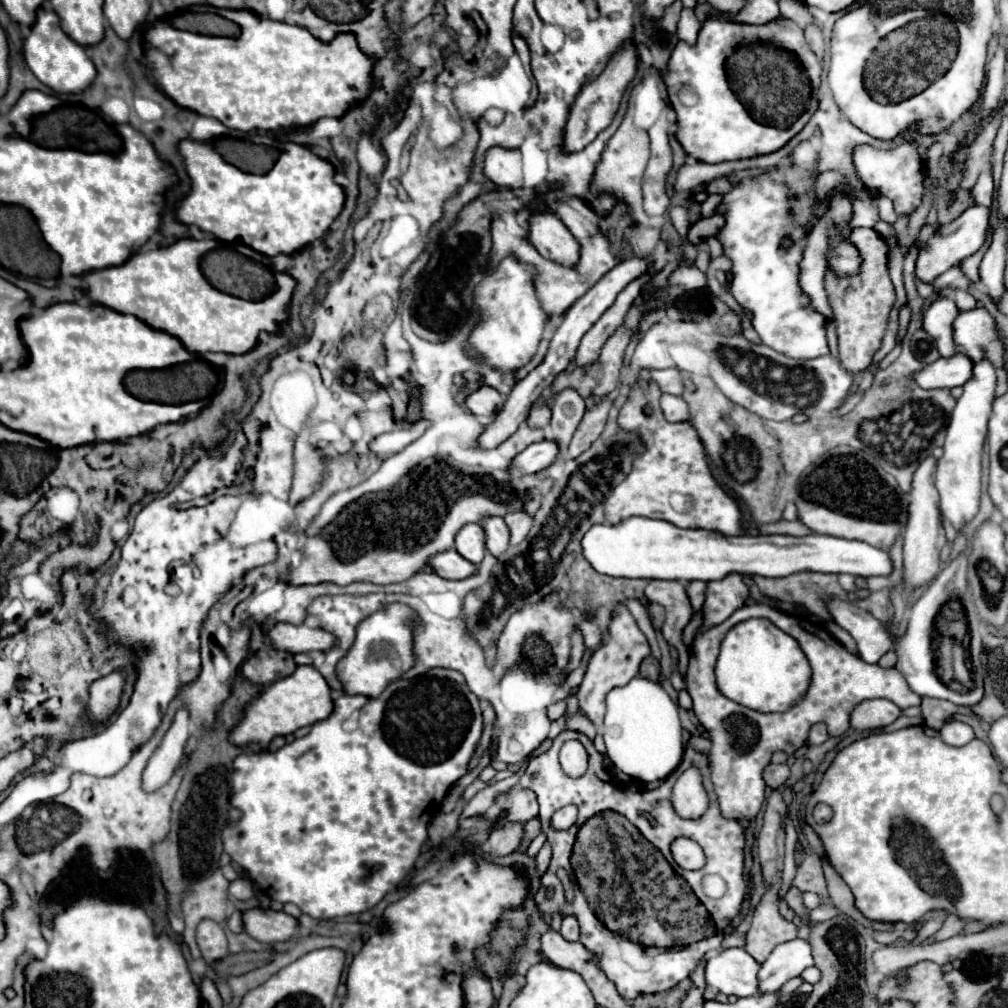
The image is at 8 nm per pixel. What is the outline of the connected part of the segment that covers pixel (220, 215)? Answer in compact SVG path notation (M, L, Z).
M190 138L178 144L178 152L184 158L186 172L190 176L190 192L176 202L174 216L182 224L194 224L202 232L210 232L218 240L224 242L242 242L252 250L276 256L276 254L292 254L306 244L312 244L316 238L322 238L334 218L340 214L344 206L344 190L334 182L334 166L318 156L314 156L306 146L294 142L282 142L280 158L276 160L274 168L264 176L254 176L240 172L232 164L224 162L208 144L194 142Z

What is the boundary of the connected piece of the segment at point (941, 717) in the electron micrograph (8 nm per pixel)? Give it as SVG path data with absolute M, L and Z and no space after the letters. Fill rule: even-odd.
M924 696L922 698L922 704L920 704L920 710L922 710L922 718L924 718L924 724L938 730L946 720L950 720L952 714L956 712L964 712L964 714L972 714L970 710L966 708L960 708L948 700L938 700L938 698L928 698Z

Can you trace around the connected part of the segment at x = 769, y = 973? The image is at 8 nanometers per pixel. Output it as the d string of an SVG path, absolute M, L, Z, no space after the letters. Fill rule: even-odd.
M794 938L790 942L776 946L758 972L756 996L778 992L788 980L800 976L802 970L806 970L812 964L812 948L806 940Z

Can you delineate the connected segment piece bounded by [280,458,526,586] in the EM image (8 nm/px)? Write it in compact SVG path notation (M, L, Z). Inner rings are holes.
M426 458L414 470L410 470L392 490L364 494L362 498L346 506L336 516L336 520L326 524L318 536L306 538L300 566L284 572L280 580L292 586L320 582L334 582L342 586L352 582L372 582L372 584L404 582L416 572L420 572L432 554L452 548L456 532L468 522L478 522L480 514L504 516L508 512L522 510L524 490L526 486L522 484L522 476L512 474L512 470L490 470L484 466L462 464L452 458Z

